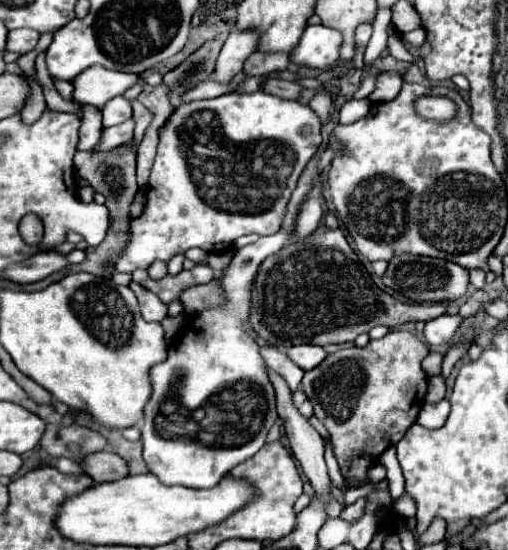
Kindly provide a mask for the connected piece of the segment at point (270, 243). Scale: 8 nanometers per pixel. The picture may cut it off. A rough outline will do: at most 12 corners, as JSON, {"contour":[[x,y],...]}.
{"contour":[[291,231],[237,249],[225,305],[153,365],[143,459],[215,487],[277,421],[245,331],[259,265]]}

